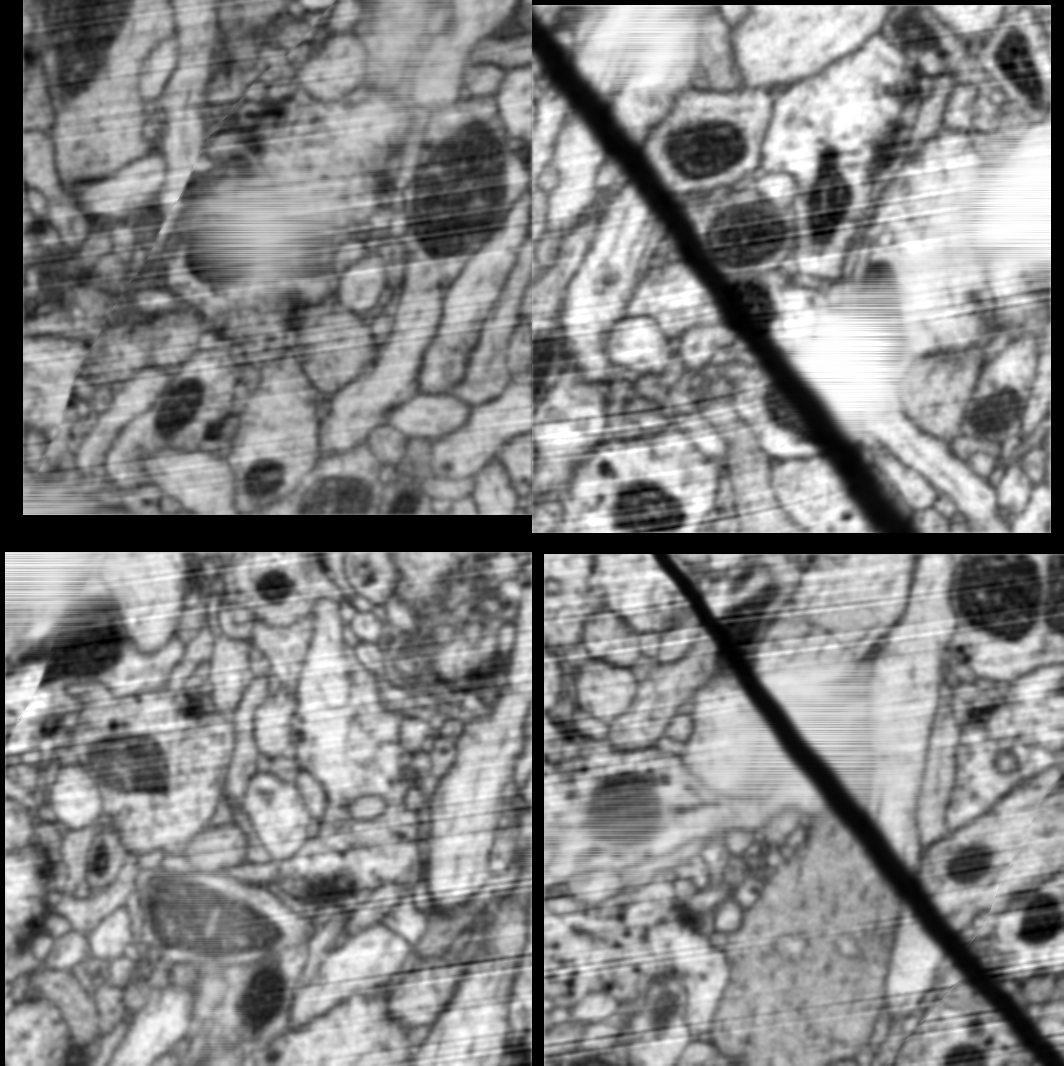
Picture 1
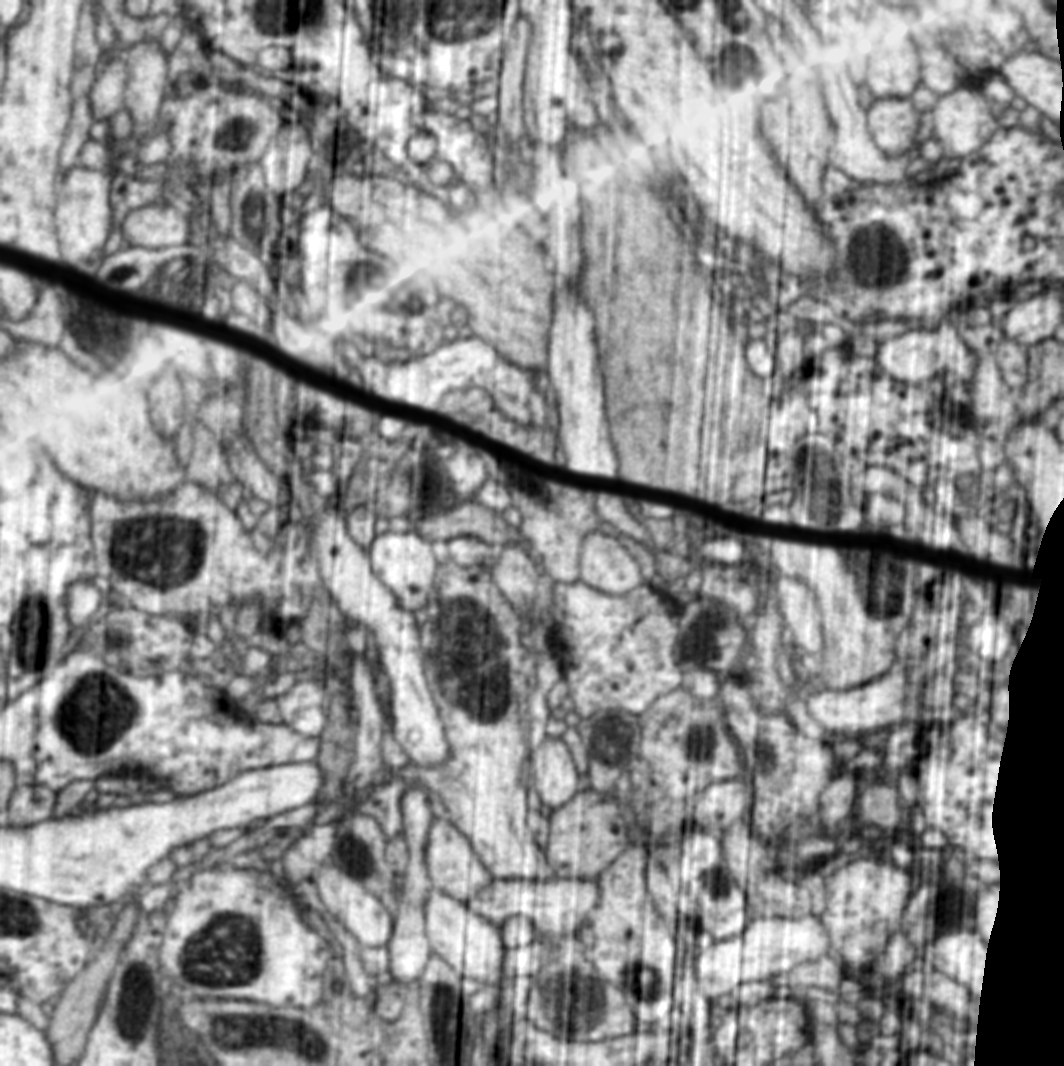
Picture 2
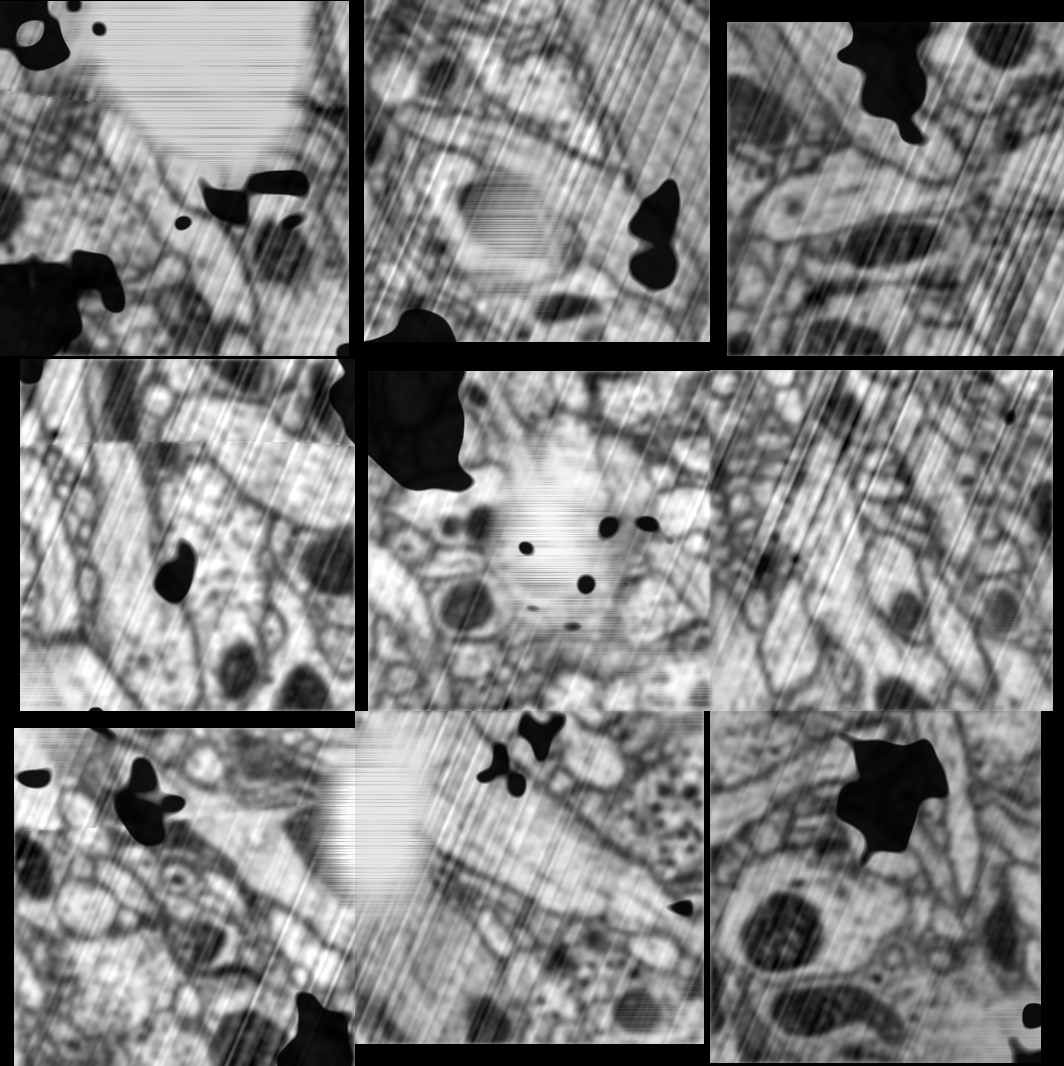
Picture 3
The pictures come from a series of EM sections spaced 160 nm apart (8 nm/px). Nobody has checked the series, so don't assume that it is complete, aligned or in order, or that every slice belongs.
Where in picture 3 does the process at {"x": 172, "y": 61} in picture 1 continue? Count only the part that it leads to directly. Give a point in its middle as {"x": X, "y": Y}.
{"x": 329, "y": 970}

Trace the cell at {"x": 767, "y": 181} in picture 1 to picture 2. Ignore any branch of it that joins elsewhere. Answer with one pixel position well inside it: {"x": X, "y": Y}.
{"x": 82, "y": 599}

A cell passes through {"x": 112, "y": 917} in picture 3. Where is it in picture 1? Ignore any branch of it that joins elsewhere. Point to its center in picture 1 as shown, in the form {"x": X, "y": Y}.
{"x": 336, "y": 64}

